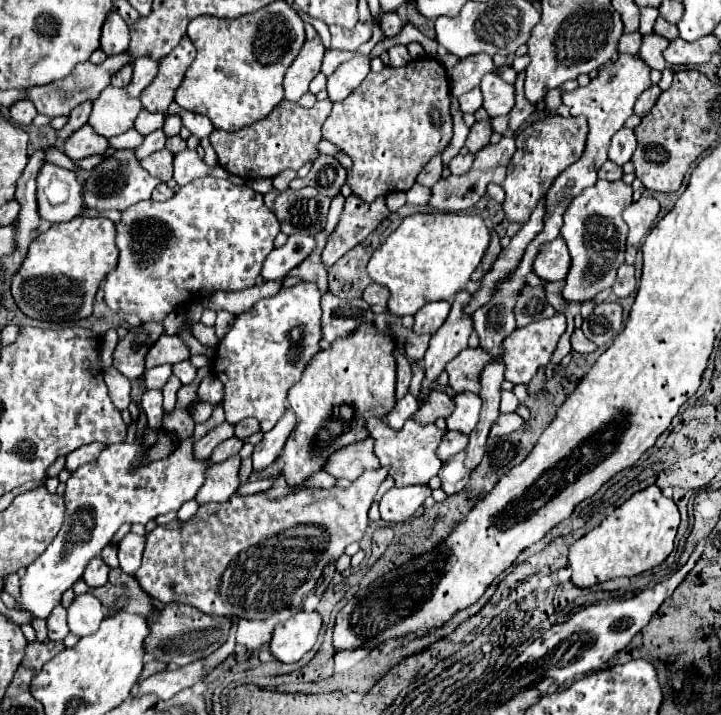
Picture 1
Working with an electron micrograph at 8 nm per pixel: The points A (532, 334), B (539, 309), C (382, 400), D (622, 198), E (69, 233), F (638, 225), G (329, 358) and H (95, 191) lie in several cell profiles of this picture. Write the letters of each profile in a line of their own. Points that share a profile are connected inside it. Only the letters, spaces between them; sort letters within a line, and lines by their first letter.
A
B
C G
D
E
F
H

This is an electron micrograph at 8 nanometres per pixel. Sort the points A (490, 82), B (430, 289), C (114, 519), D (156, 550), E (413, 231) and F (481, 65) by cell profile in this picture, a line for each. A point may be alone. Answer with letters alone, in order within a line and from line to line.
A
B E
C
D
F

